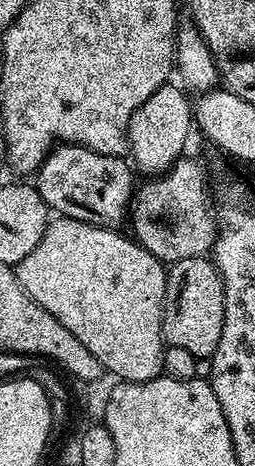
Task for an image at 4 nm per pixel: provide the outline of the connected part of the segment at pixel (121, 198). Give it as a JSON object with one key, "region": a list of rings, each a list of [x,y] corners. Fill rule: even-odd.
{"region":[[[62,143],[54,146],[37,168],[35,186],[39,197],[58,216],[117,229],[124,219],[126,222],[135,194],[134,168],[125,161],[119,155],[104,155],[76,143]]]}

